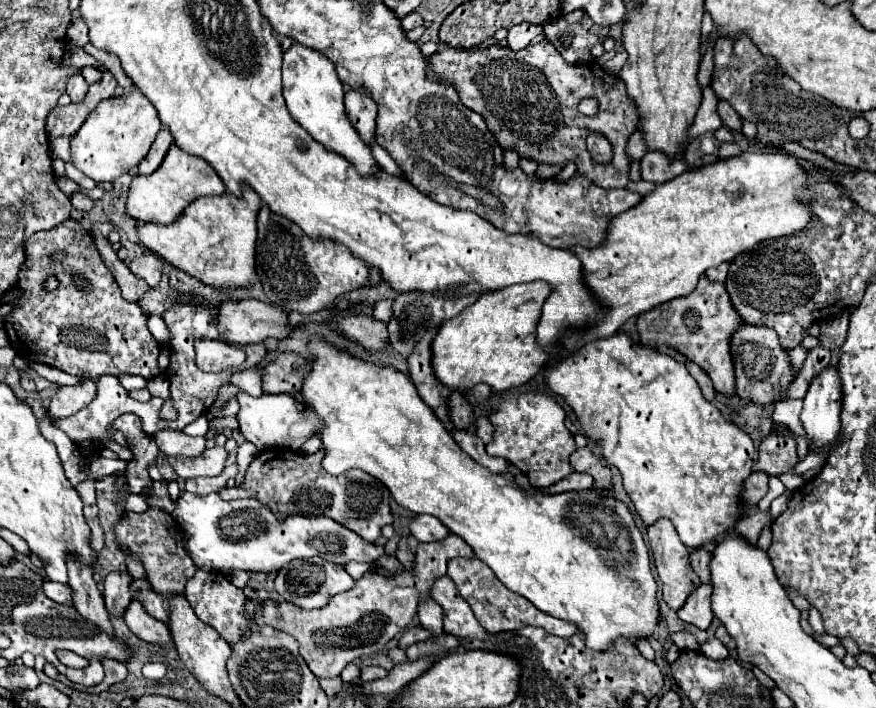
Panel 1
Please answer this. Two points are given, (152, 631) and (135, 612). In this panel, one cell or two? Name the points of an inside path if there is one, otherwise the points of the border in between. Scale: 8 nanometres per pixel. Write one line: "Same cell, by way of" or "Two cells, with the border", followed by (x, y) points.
Same cell, by way of (147, 632)

